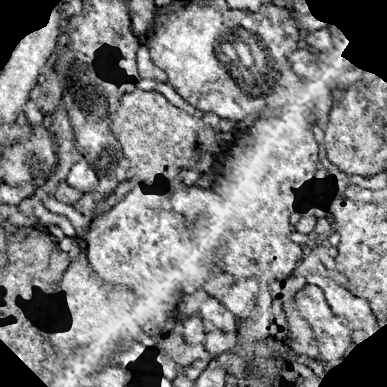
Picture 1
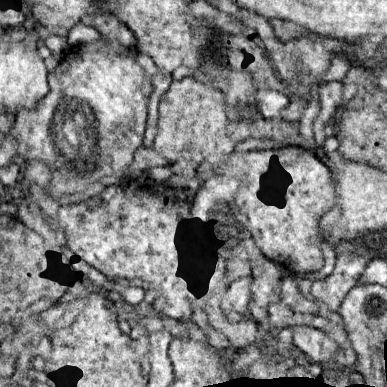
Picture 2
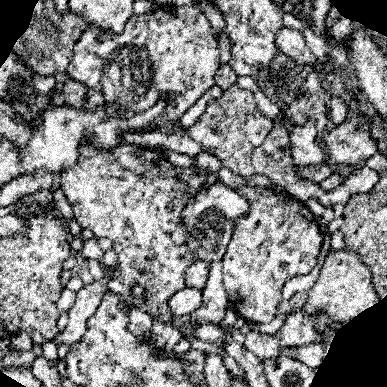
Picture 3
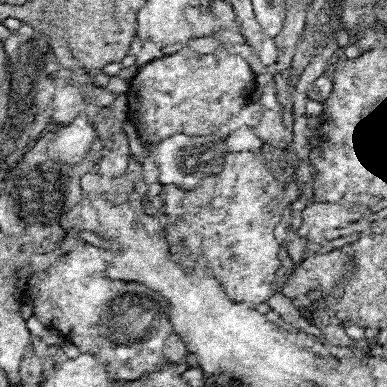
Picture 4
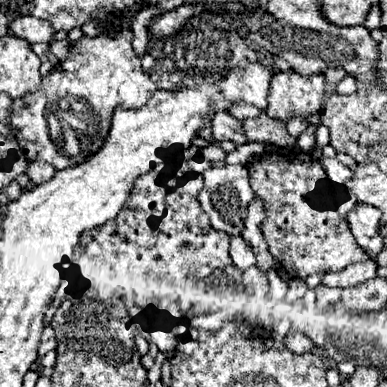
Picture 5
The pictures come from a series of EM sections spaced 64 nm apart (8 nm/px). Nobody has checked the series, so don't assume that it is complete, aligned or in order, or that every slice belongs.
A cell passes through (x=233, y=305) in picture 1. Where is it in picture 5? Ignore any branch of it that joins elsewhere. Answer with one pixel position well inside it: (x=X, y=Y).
(x=253, y=280)

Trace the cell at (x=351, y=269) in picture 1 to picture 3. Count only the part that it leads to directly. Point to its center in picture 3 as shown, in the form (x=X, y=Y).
(x=16, y=289)

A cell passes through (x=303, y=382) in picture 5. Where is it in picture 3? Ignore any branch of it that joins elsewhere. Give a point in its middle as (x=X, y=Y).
(x=108, y=359)

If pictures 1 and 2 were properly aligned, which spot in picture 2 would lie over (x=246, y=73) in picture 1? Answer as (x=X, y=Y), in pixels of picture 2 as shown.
(x=83, y=147)

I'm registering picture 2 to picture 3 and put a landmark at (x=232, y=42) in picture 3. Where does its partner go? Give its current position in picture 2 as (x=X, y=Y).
(x=149, y=43)

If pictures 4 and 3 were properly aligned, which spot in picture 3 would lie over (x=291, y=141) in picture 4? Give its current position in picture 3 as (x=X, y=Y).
(x=170, y=310)

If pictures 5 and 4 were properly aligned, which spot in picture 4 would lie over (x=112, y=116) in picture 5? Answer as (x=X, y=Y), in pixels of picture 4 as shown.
(x=111, y=279)

